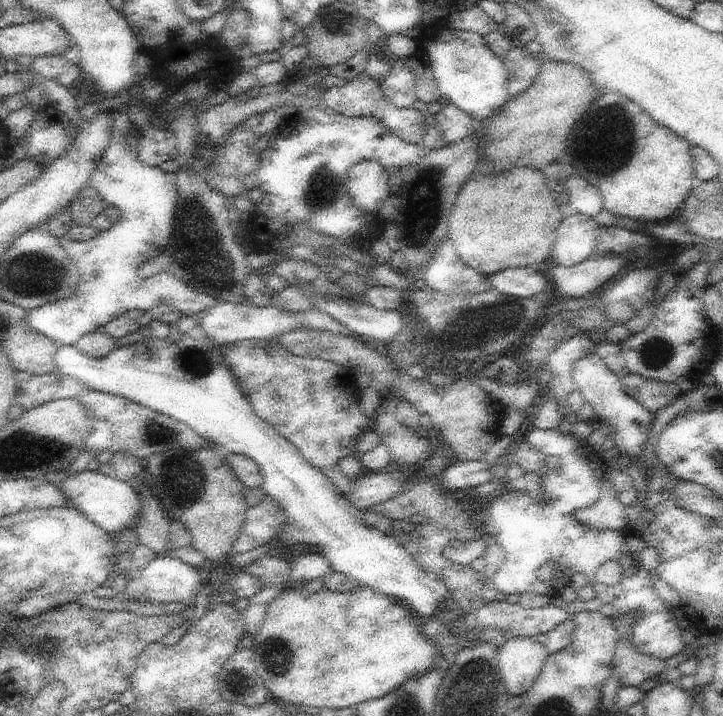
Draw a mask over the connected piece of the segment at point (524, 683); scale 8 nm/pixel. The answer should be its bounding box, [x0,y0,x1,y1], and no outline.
[499,637,549,696]

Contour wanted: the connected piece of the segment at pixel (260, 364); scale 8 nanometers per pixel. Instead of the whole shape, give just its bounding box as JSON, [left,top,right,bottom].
[221,340,371,501]

